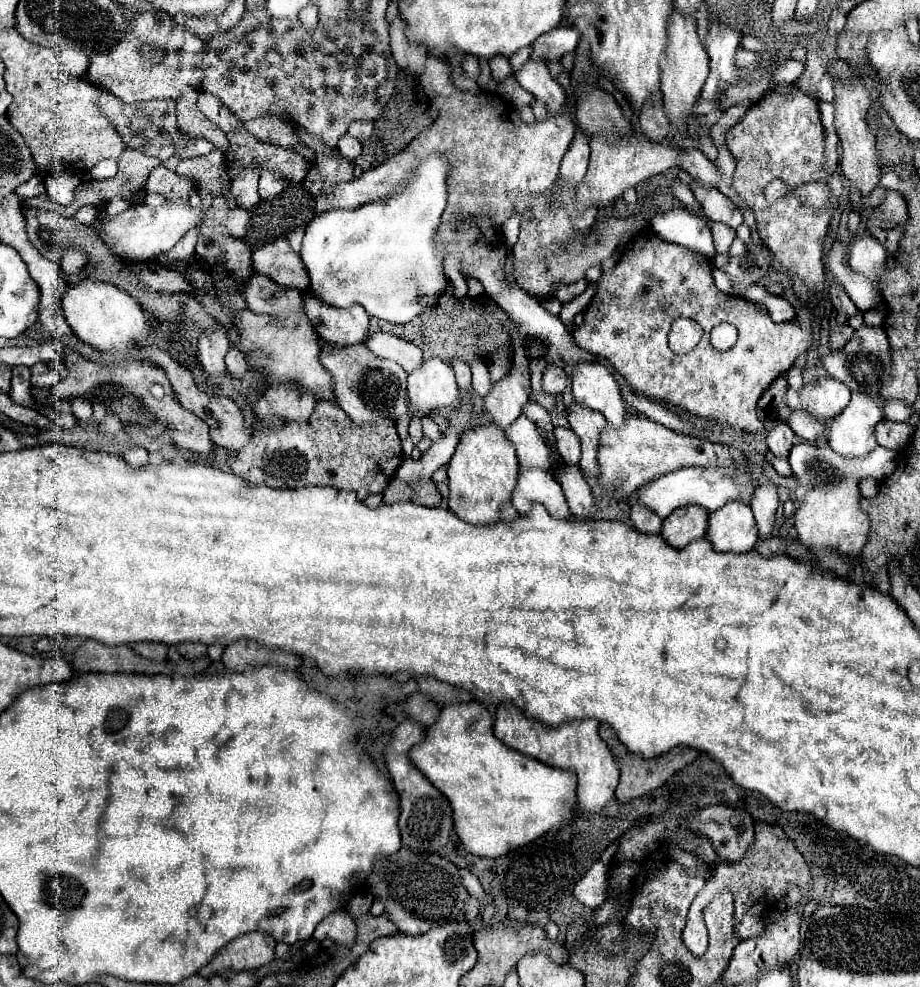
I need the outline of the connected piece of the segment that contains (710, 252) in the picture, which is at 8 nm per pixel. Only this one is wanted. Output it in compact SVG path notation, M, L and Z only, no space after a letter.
M671 209L655 215L651 219L651 227L661 239L669 243L683 245L709 259L715 257L711 229L705 217L693 215L687 209Z

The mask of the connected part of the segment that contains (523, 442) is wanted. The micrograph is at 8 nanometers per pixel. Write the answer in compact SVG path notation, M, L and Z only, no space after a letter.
M519 415L511 423L511 427L505 429L507 439L509 439L509 433L511 433L511 443L515 445L521 469L541 467L551 475L555 475L561 469L561 465L551 459L551 451L543 441L537 425L529 421L525 415Z

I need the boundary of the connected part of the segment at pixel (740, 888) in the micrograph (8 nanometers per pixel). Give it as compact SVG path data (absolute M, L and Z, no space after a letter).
M757 821L755 823L755 843L747 851L747 855L741 861L717 863L711 873L711 879L703 885L703 889L693 899L693 905L689 907L689 913L687 913L687 923L683 927L683 943L695 957L701 957L706 952L708 932L703 919L703 909L709 905L713 895L723 889L733 893L737 937L749 939L749 937L757 937L765 931L765 923L763 923L765 917L769 915L769 911L777 909L781 897L787 895L787 891L791 887L805 889L809 885L809 881L811 881L809 865L805 863L803 855L795 849L791 839L785 835L785 831L779 825L769 825L765 821Z

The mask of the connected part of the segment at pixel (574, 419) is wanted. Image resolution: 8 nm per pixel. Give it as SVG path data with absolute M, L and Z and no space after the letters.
M571 405L567 411L567 421L571 429L579 435L581 439L581 461L579 467L583 469L589 485L599 485L599 465L597 465L597 443L599 443L599 433L601 429L607 427L607 421L603 413L597 413L593 409L581 407L581 405Z

